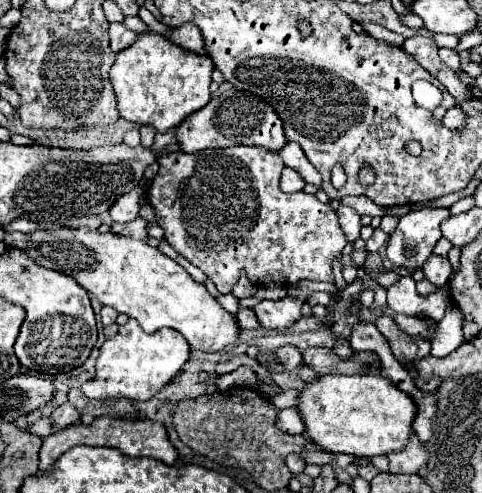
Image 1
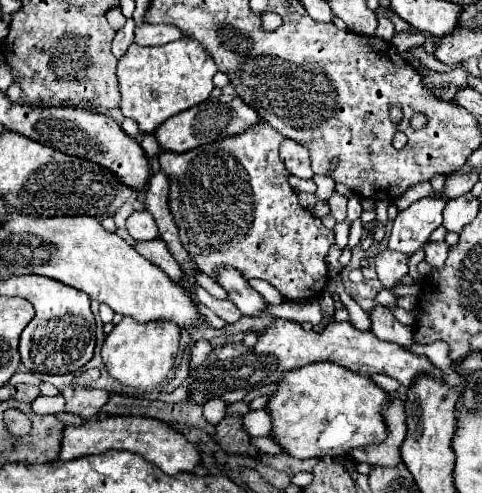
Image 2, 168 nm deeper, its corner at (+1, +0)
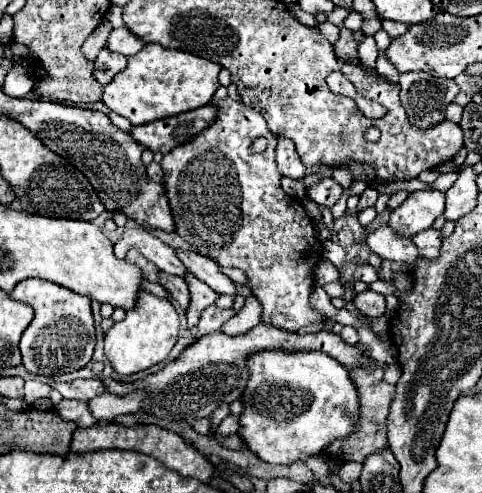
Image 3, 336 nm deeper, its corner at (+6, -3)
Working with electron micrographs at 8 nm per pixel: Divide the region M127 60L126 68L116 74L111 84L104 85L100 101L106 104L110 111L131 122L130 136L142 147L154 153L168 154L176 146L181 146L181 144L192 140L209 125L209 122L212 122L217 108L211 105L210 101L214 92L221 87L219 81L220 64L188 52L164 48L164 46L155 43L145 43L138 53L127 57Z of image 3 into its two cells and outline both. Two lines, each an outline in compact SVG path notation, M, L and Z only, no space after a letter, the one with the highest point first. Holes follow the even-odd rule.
M145 43L138 53L127 57L127 60L126 68L116 74L111 84L104 85L100 101L110 111L127 118L132 126L211 105L214 92L221 87L220 64L195 54L164 48L155 43Z
M207 105L144 125L131 126L129 133L145 149L165 155L197 136L212 122L216 113L215 106Z

